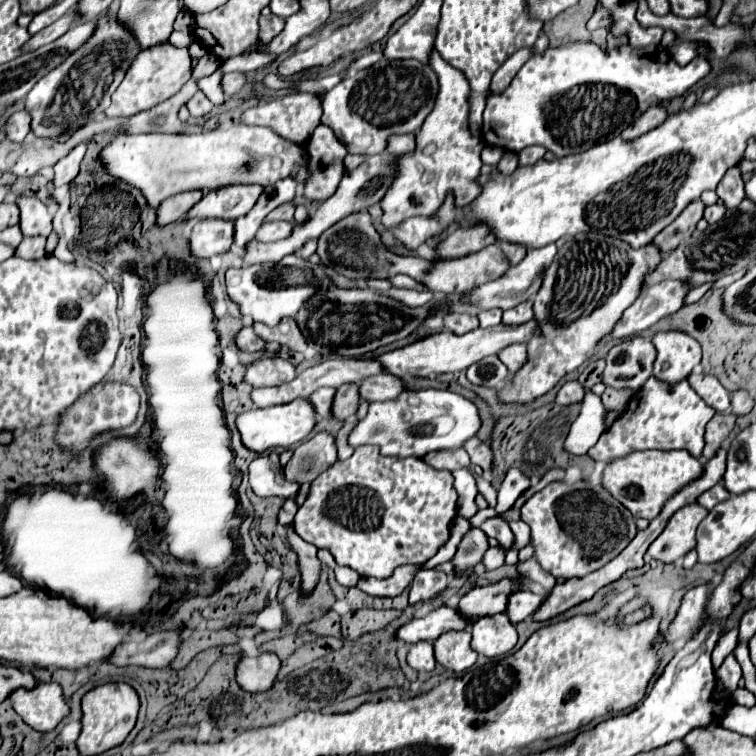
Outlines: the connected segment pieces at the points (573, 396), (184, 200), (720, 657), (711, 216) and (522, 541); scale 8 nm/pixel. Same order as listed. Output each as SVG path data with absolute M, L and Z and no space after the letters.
M566 382L556 396L556 404L560 406L570 406L570 404L578 404L584 398L584 386L580 382Z
M192 190L192 192L184 192L184 194L176 194L172 198L166 198L160 208L158 208L158 224L166 226L170 222L176 222L178 218L182 218L196 202L200 202L202 192L200 190Z
M732 630L728 634L722 634L722 638L718 640L718 644L716 644L714 652L712 652L712 664L714 664L714 668L720 668L720 664L724 662L724 658L728 654L732 654L736 646L738 646L738 632L736 630Z
M714 204L705 208L703 217L706 218L709 226L712 226L723 220L726 210L724 205Z
M521 520L510 523L511 530L514 534L514 544L512 549L522 549L530 543L530 527Z

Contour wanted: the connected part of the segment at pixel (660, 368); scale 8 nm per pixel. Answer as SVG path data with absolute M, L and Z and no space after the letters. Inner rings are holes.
M658 332L652 344L658 350L654 378L666 382L670 388L686 380L692 368L700 364L700 344L684 332Z

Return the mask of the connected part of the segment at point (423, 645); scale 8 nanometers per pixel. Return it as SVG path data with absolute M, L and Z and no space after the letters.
M416 642L412 644L410 652L408 652L408 666L414 670L434 670L436 660L434 660L434 650L432 650L432 642Z

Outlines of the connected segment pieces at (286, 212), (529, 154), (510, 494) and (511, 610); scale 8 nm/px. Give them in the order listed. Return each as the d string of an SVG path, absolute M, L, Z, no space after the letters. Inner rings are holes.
M282 204L282 206L278 206L276 210L272 210L266 216L266 220L268 222L270 220L288 220L288 222L292 222L294 220L294 204Z
M528 146L528 148L524 148L522 152L518 152L518 156L520 156L520 166L534 164L534 162L538 162L544 154L546 154L544 148L540 148L540 146Z
M518 468L508 470L497 492L495 507L497 513L504 514L504 512L508 512L514 506L514 502L522 496L522 492L526 492L528 488L530 488L530 480Z
M518 590L510 596L508 600L508 618L518 624L530 616L534 616L534 612L540 608L540 604L544 602L544 594L534 594L534 592L528 592L528 590Z

